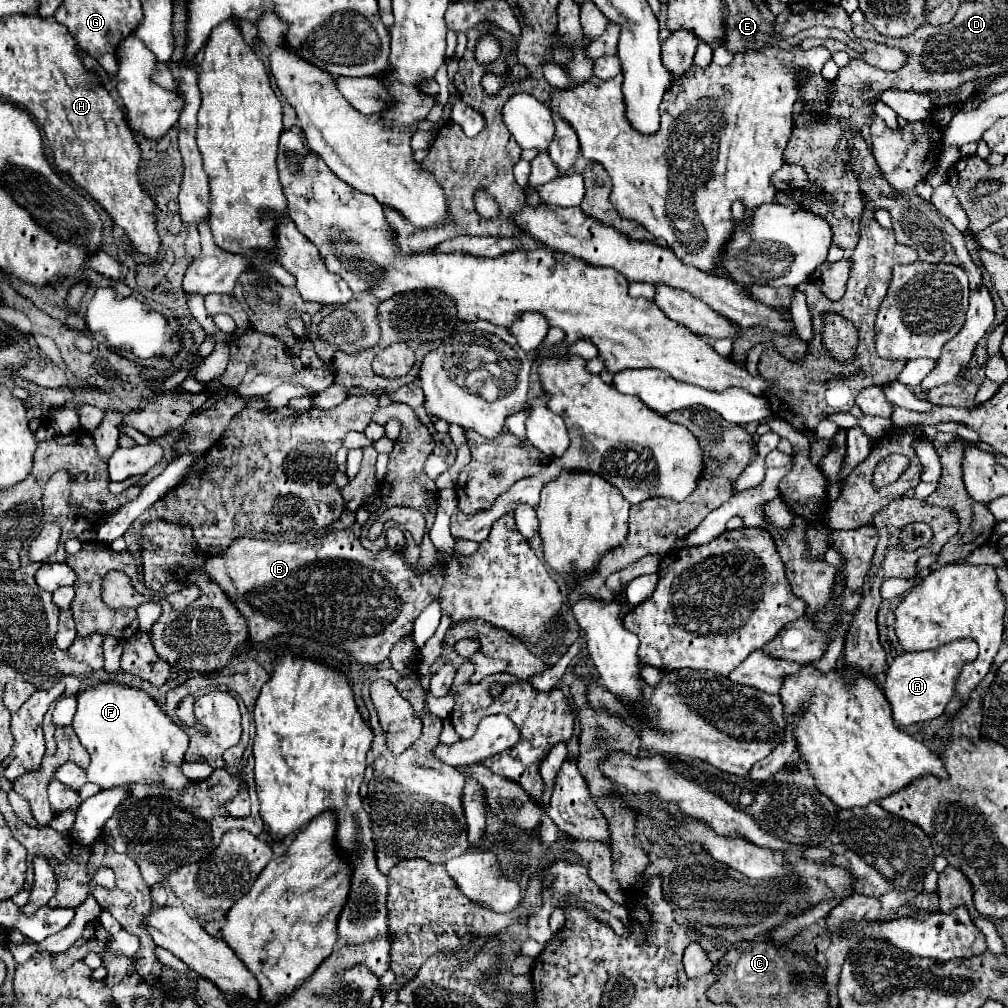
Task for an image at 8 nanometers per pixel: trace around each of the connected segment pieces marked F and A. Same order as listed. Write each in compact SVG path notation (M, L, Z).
M94 683L78 697L74 731L90 753L88 781L100 789L114 789L126 783L160 785L174 793L186 793L190 779L182 773L188 735L144 691L120 683Z
M956 639L930 651L904 653L894 659L884 677L884 695L892 705L892 715L898 725L914 725L936 719L944 713L948 701L954 697L954 687L966 663L978 657L974 639Z

